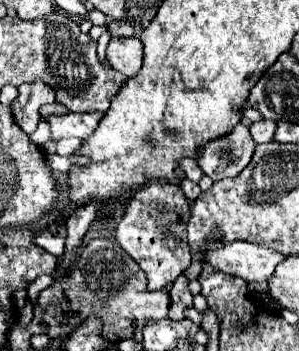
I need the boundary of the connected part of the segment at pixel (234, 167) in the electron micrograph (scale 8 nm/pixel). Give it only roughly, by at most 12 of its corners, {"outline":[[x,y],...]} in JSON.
{"outline":[[242,123],[200,151],[212,179],[236,177],[252,159],[254,139]]}

